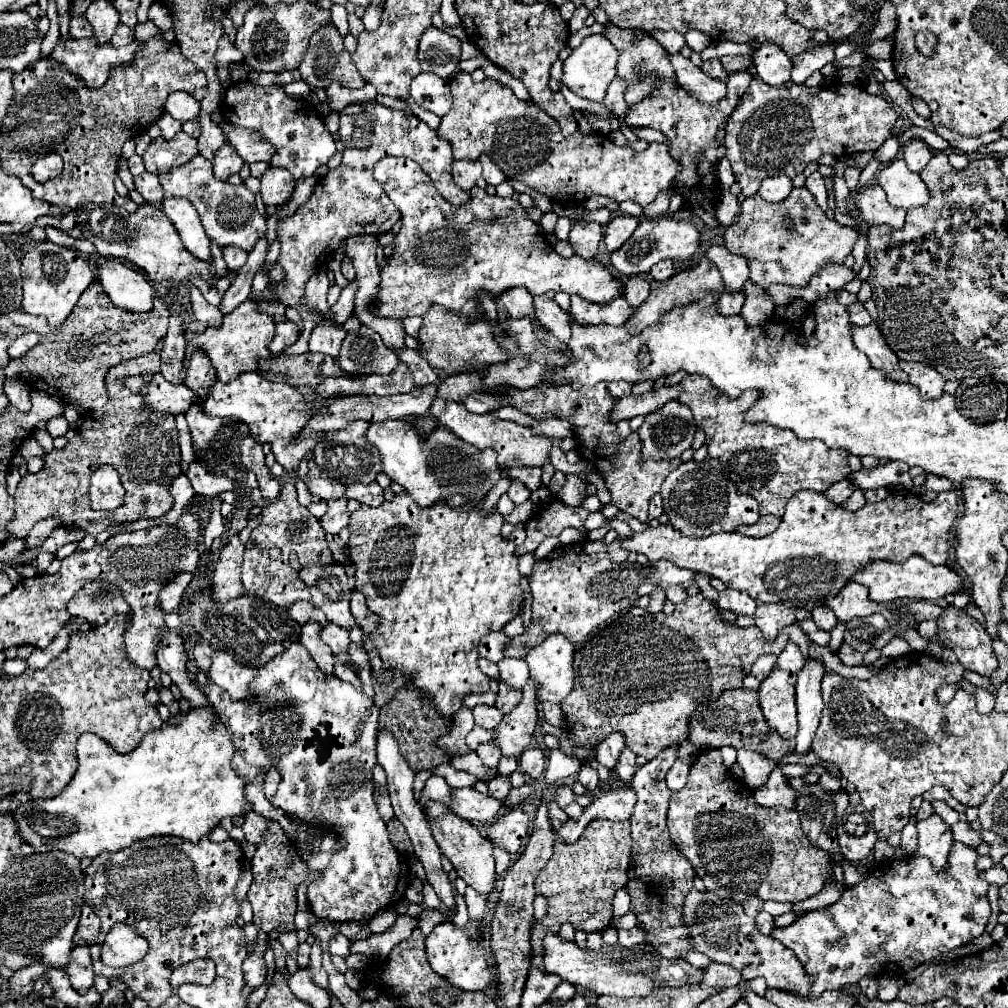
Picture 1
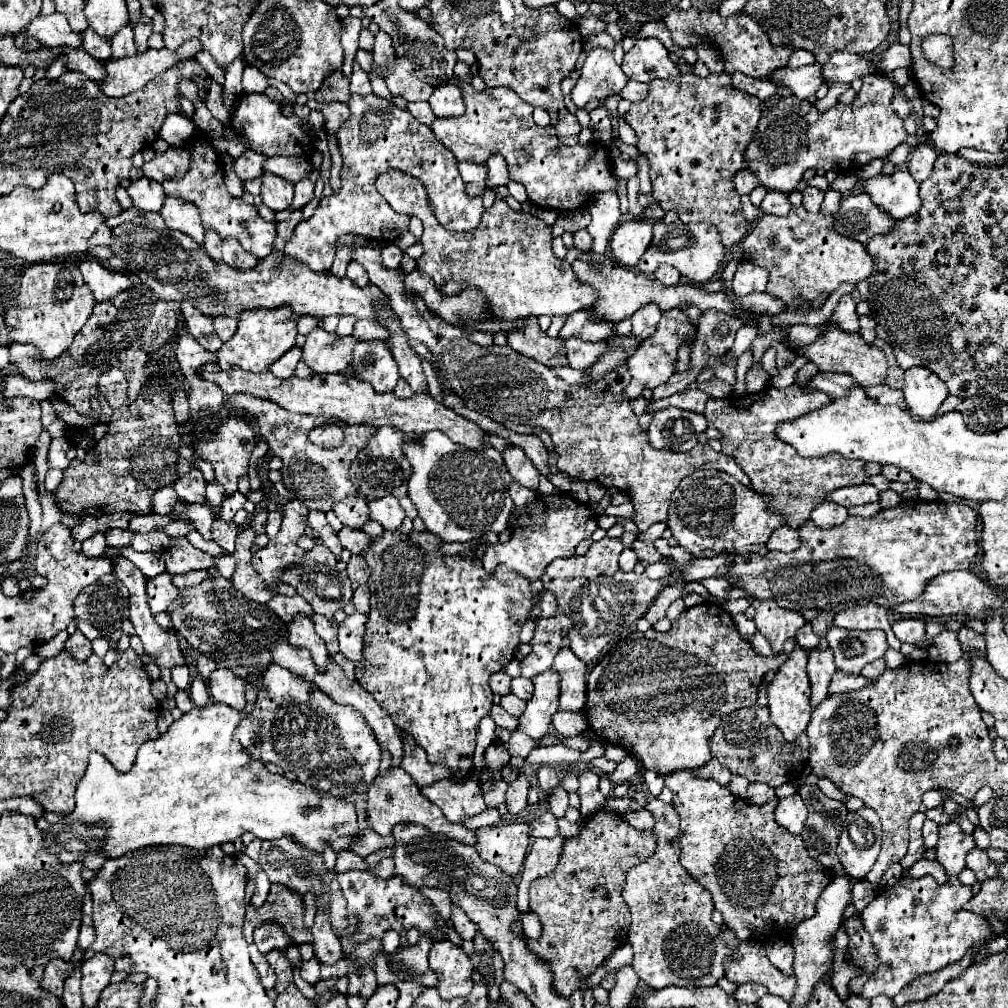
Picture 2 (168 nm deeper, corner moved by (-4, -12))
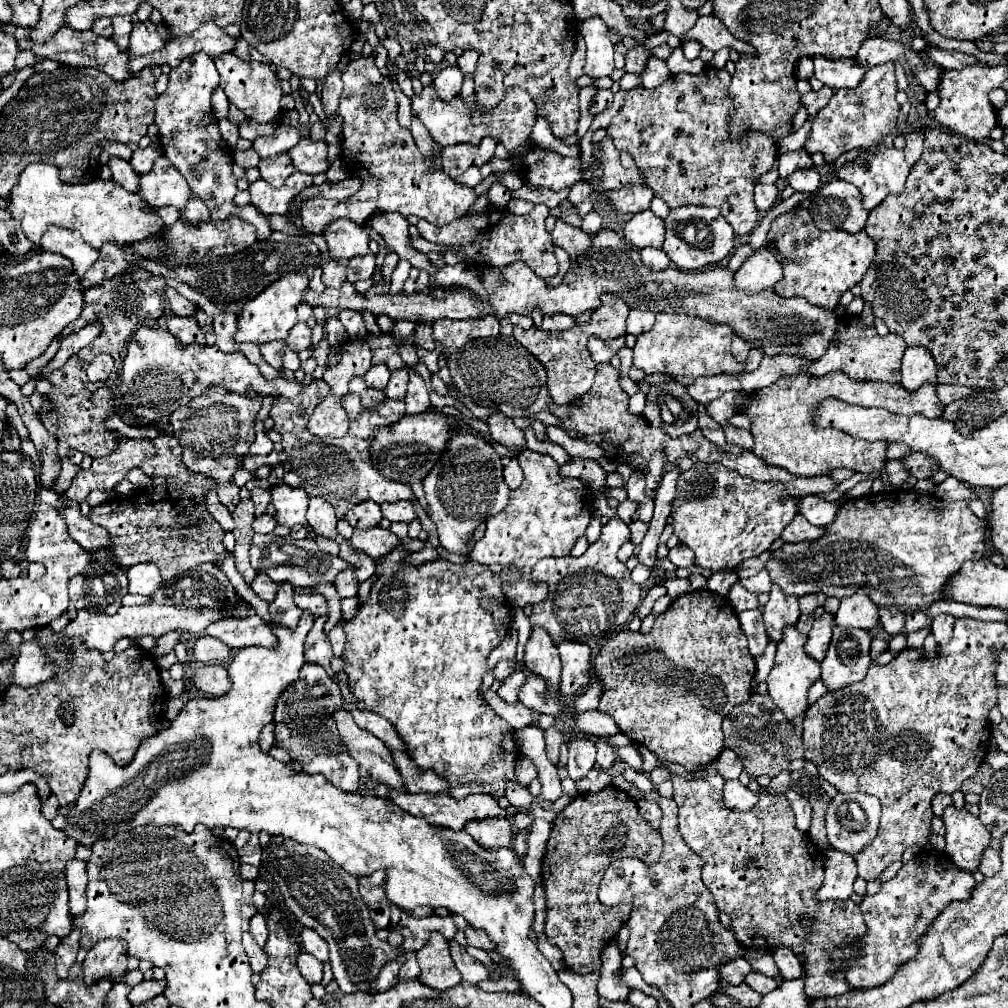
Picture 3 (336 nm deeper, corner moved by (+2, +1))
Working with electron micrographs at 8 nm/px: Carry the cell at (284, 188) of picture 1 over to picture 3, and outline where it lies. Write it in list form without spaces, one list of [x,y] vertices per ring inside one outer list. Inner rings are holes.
[[[281,152],[277,156],[267,156],[265,160],[259,162],[259,170],[261,170],[261,178],[271,186],[281,186],[295,172],[287,152]]]

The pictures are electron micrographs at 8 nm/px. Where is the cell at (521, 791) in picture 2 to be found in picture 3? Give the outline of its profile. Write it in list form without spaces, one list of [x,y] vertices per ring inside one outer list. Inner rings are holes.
[[[519,756],[517,758],[517,766],[515,766],[515,774],[517,774],[517,784],[531,784],[537,778],[537,768],[531,762],[531,758],[527,756]]]

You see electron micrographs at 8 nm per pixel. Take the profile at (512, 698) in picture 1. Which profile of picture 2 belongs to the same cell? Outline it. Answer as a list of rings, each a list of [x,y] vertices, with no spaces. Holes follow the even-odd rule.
[[[505,695],[505,697],[501,697],[501,703],[499,703],[509,715],[513,715],[513,717],[519,717],[521,713],[523,713],[523,709],[525,709],[525,701],[523,699],[519,699],[519,697],[515,697],[515,695]]]

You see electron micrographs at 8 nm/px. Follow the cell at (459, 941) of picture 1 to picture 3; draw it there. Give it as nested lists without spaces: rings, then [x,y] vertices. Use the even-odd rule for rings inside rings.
[[[439,932],[431,934],[425,948],[421,948],[415,958],[421,966],[421,984],[443,992],[461,982],[461,974],[457,972],[449,954],[449,942],[439,936]]]

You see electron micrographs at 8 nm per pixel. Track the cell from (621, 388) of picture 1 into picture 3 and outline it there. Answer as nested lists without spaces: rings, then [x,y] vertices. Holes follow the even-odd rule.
[[[657,314],[657,322],[651,332],[637,336],[637,344],[633,348],[633,364],[641,368],[645,374],[667,374],[675,382],[689,386],[699,376],[715,376],[715,374],[737,374],[737,372],[753,372],[763,354],[759,350],[751,350],[747,362],[737,362],[731,354],[731,338],[733,332],[725,324],[711,324],[701,318],[693,318],[687,314]]]

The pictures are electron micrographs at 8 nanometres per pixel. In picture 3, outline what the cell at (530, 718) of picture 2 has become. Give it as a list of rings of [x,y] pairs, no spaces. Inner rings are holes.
[[[543,628],[531,630],[531,638],[525,646],[525,664],[531,672],[547,680],[549,694],[553,694],[555,688],[559,686],[561,660],[559,660],[557,646],[553,644],[551,636],[543,632]]]

